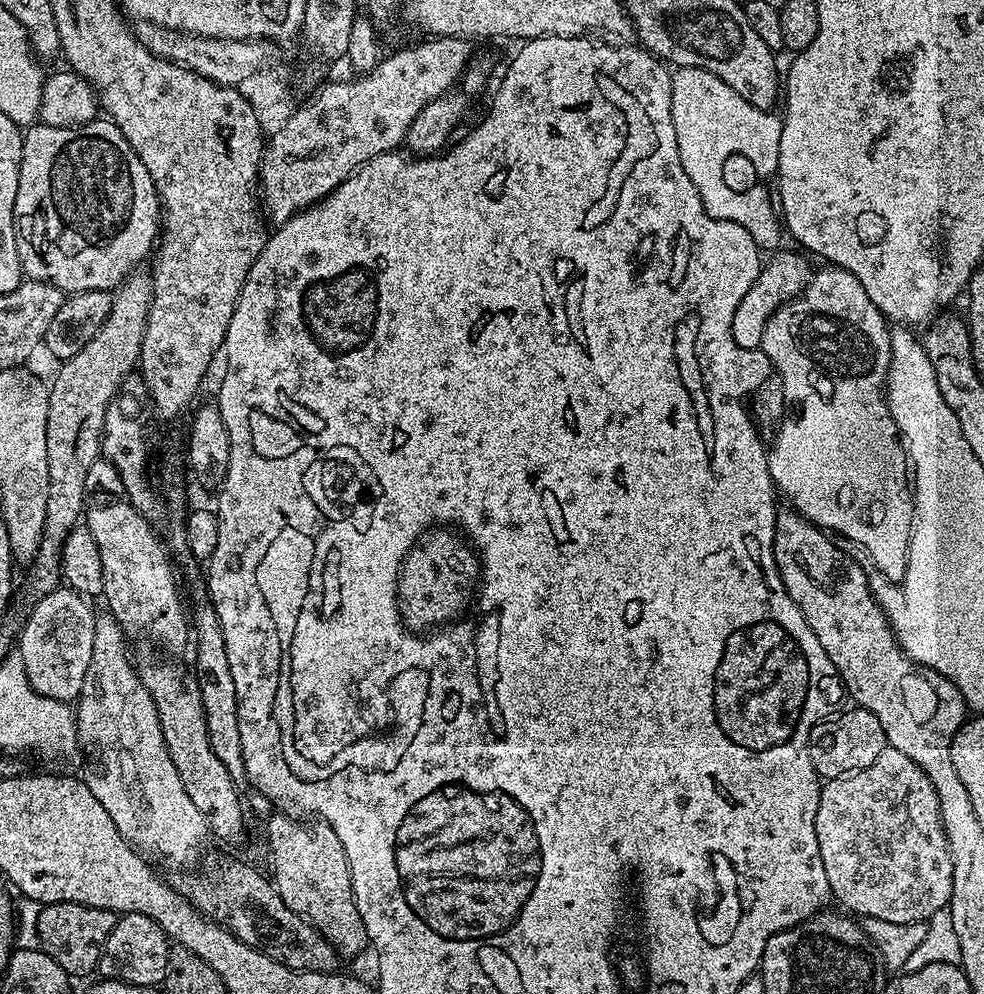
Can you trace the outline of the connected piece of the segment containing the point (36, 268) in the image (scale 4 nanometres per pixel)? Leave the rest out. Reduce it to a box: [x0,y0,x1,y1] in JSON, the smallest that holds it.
[14,118,162,294]

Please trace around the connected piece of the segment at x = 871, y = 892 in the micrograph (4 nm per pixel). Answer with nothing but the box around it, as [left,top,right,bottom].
[814,748,954,924]

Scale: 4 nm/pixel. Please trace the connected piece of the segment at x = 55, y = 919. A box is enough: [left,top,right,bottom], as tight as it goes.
[38,904,117,977]

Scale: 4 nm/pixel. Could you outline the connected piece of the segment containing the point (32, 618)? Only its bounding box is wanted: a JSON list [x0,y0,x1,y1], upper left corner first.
[18,586,96,702]

